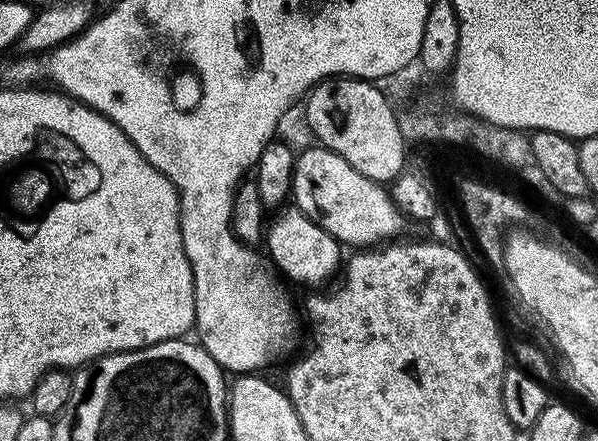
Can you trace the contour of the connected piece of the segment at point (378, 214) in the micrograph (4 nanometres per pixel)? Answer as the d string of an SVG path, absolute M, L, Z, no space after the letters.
M316 147L317 149L305 149L296 154L293 162L293 184L291 197L296 208L306 213L323 231L327 231L342 246L357 245L353 247L377 247L382 243L388 243L402 236L401 228L407 225L406 218L397 210L390 192L384 184L367 179L367 175L359 175L355 167L347 163L334 153L332 149Z

